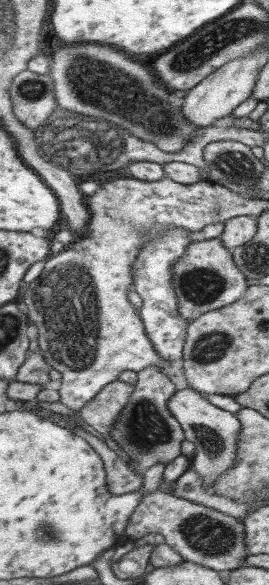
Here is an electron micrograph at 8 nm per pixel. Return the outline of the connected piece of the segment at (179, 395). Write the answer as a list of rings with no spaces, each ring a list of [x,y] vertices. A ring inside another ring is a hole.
[[[180,386],[173,399],[169,401],[170,411],[178,418],[185,429],[186,439],[195,446],[190,460],[190,468],[200,473],[202,487],[210,494],[217,494],[215,484],[218,479],[228,473],[238,461],[238,443],[240,443],[242,422],[235,413],[220,409],[214,405],[206,393],[191,386]]]

